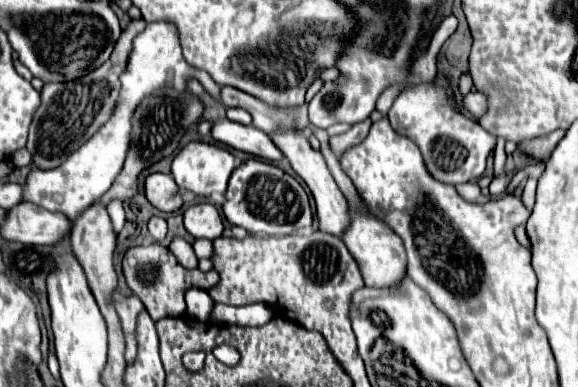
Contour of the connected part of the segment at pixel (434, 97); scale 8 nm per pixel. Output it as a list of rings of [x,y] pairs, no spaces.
[[[441,82],[405,88],[389,110],[389,122],[397,134],[413,140],[419,146],[429,174],[435,180],[453,186],[481,178],[485,160],[495,146],[495,140],[487,130],[483,130],[475,120],[463,116],[453,108],[453,102],[447,96],[447,88]]]

